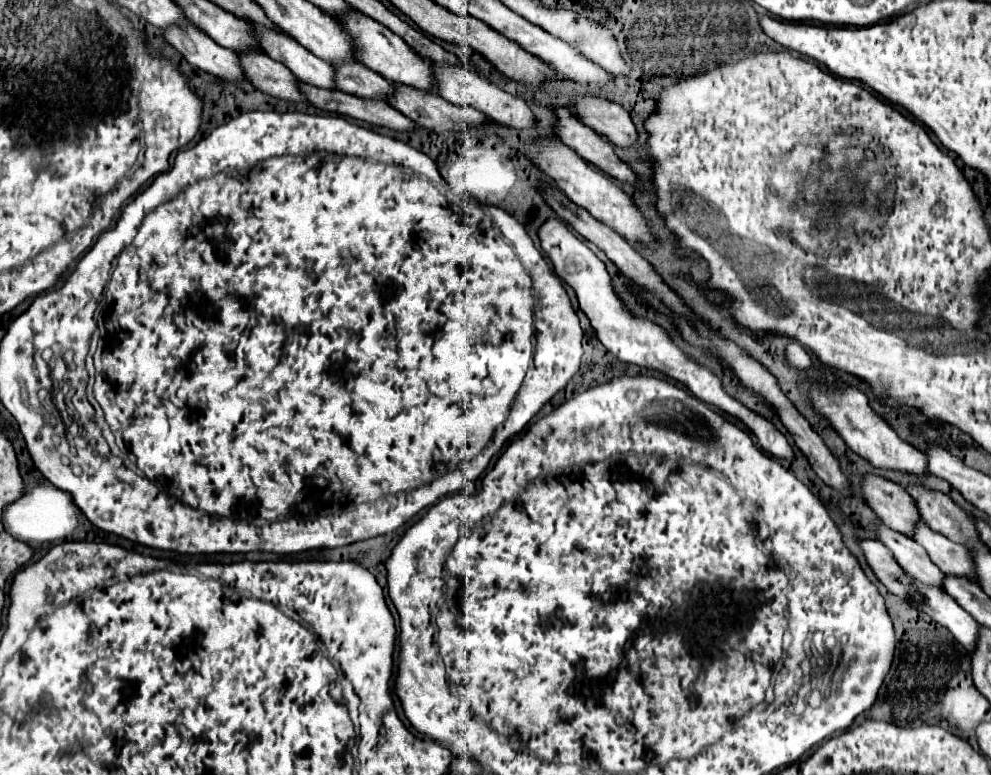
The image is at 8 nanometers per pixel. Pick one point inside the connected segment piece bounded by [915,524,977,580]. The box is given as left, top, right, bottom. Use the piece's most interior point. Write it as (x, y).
(952, 559)

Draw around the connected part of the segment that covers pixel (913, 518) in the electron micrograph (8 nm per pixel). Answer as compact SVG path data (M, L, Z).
M867 476L861 492L885 526L913 538L909 528L921 520L921 514L917 514L917 504L913 504L913 498L907 494L907 490L881 476Z

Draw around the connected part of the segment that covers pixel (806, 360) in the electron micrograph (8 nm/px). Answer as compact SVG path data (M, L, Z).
M791 342L791 344L787 346L787 360L789 360L795 368L803 368L803 370L811 368L811 358L809 358L809 354L803 350L803 346L801 346L799 342Z

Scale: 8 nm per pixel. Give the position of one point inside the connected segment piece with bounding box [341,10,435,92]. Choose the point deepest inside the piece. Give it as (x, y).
(385, 52)

